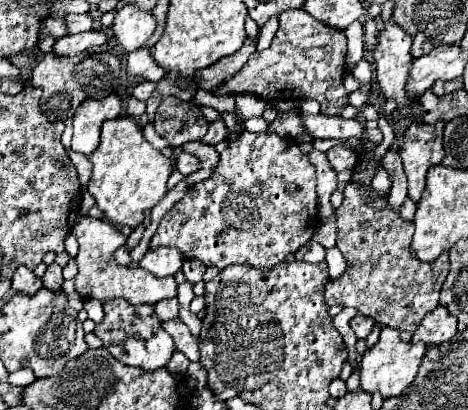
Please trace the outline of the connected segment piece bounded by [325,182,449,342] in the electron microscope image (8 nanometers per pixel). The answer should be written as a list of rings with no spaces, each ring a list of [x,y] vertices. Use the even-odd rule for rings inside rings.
[[[349,182],[343,190],[343,204],[337,214],[337,248],[347,260],[345,272],[325,286],[329,306],[353,306],[383,326],[395,326],[403,342],[411,342],[419,322],[439,304],[439,290],[449,272],[449,254],[443,252],[435,262],[419,262],[411,254],[413,222],[401,218],[391,204],[371,208],[365,202],[365,188]]]

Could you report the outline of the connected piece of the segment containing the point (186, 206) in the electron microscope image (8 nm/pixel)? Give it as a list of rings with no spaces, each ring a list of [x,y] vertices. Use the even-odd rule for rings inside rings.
[[[243,130],[239,138],[231,142],[225,152],[221,152],[215,174],[209,180],[191,186],[187,194],[163,216],[149,246],[177,248],[185,258],[195,258],[205,266],[227,268],[231,264],[249,262],[253,266],[273,268],[283,262],[287,254],[295,254],[301,246],[305,246],[315,234],[315,228],[319,226],[315,184],[315,166],[309,162],[307,154],[301,152],[293,138],[281,138],[267,132],[253,134]],[[289,184],[297,186],[295,194],[287,192]]]

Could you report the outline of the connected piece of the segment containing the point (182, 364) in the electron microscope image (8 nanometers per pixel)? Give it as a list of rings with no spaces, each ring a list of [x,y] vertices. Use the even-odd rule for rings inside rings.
[[[175,352],[173,354],[173,358],[171,358],[171,362],[169,362],[169,368],[171,368],[171,372],[179,372],[179,374],[185,374],[187,372],[187,366],[189,366],[189,360],[183,356],[183,352]]]

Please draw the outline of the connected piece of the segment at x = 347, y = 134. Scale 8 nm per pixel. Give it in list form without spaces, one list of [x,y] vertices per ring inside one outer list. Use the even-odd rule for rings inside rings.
[[[301,114],[303,126],[311,132],[313,138],[335,138],[335,140],[345,140],[345,138],[363,138],[365,128],[359,120],[347,120],[341,116],[303,116]]]

